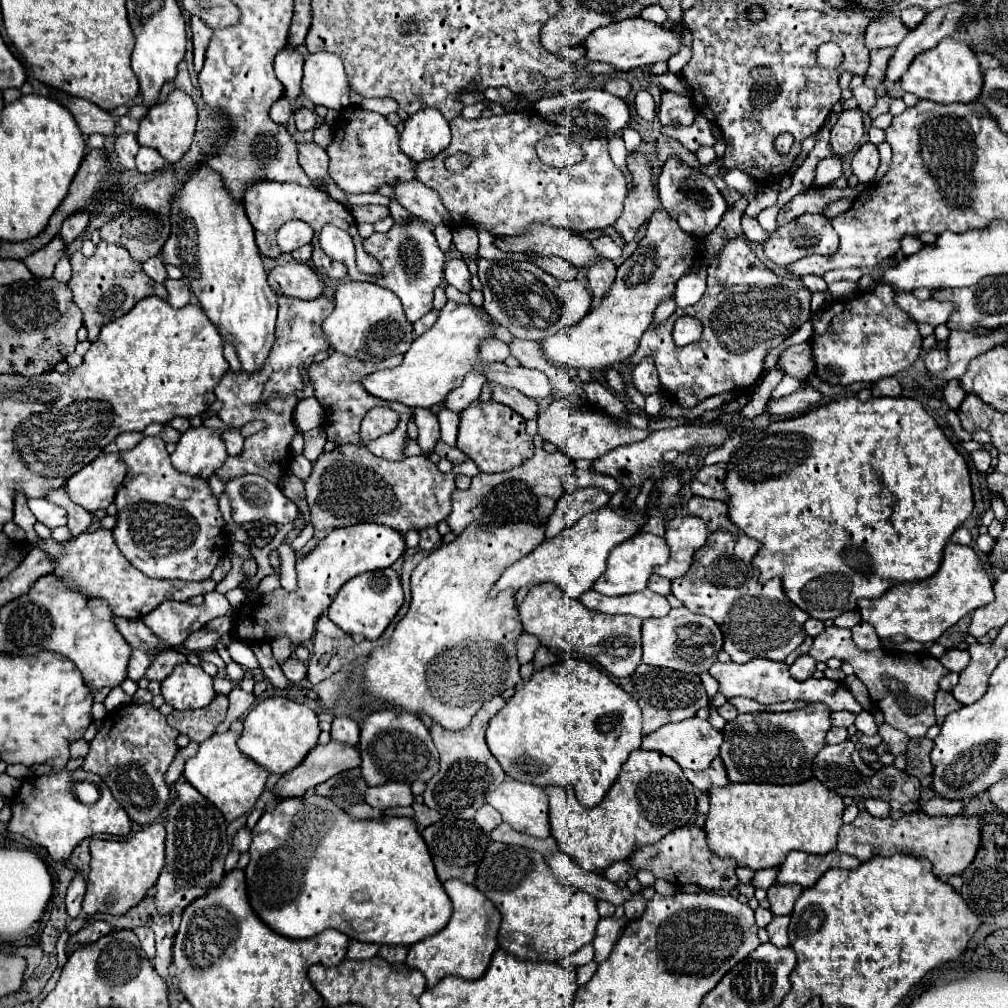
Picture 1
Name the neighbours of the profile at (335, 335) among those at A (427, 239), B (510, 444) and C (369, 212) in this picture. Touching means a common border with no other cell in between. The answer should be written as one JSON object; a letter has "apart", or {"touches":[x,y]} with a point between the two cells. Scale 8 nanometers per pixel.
{"A":{"touches":[396,297]},"B":"apart","C":"apart"}

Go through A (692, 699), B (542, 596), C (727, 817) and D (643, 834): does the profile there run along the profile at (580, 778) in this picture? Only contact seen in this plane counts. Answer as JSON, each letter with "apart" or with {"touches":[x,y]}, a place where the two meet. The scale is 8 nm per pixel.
{"A":{"touches":[628,693]},"B":{"touches":[588,659]},"C":"apart","D":{"touches":[604,794]}}

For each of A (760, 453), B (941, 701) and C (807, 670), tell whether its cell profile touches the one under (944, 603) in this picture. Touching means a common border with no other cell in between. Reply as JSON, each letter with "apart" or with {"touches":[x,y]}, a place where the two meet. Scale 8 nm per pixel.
{"A":{"touches":[906,581]},"B":"apart","C":"apart"}

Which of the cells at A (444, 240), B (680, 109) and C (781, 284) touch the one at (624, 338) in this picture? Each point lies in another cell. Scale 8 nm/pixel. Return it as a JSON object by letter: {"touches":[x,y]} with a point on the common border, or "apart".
{"A":"apart","B":"apart","C":{"touches":[638,342]}}

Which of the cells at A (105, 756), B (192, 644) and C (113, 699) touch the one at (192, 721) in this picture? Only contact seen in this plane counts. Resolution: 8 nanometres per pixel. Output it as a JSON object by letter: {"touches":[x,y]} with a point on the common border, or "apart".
{"A":{"touches":[168,722]},"B":"apart","C":"apart"}

